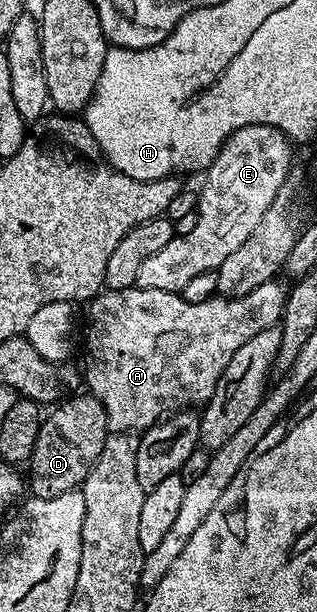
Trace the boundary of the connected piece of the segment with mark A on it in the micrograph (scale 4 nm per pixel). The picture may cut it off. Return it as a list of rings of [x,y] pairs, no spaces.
[[[272,280],[253,288],[240,298],[216,296],[203,302],[190,302],[174,290],[154,290],[130,286],[128,290],[109,290],[90,299],[91,323],[87,326],[86,389],[102,404],[107,413],[107,428],[111,432],[142,432],[156,422],[184,408],[199,408],[211,399],[221,372],[233,360],[233,352],[257,332],[280,325],[287,290]]]

